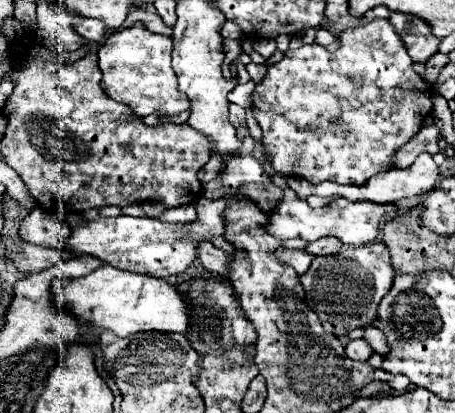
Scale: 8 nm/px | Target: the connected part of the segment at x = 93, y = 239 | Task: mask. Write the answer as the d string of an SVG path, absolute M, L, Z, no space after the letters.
M199 196L199 198L197 198L197 200L195 200L195 202L193 202L193 204L195 204L195 208L197 208L197 220L195 220L195 222L187 222L187 224L179 224L179 222L177 222L177 224L173 224L173 222L159 222L159 220L155 220L155 218L133 218L133 216L119 216L119 218L99 218L99 220L93 220L93 222L90 222L90 221L85 221L85 223L87 223L87 222L89 222L89 224L81 224L81 222L77 222L77 221L76 221L76 220L73 220L73 218L71 218L71 220L69 220L69 225L70 225L70 227L71 227L71 236L70 236L70 238L69 238L69 244L70 244L70 246L71 246L71 247L72 247L72 251L73 251L73 252L74 252L74 253L75 253L75 254L76 254L76 255L81 255L81 252L85 252L85 254L91 254L91 256L97 256L97 258L99 258L99 260L105 260L105 262L109 262L109 264L111 264L111 266L115 266L115 268L121 268L121 270L129 270L129 272L139 272L139 274L149 274L149 276L157 276L157 278L171 278L171 276L175 276L175 274L181 274L181 272L185 272L185 270L187 270L187 266L189 266L189 264L191 264L191 262L193 262L193 260L195 260L195 258L197 258L197 240L199 240L199 238L203 238L203 240L211 240L211 238L213 238L213 236L223 236L223 234L225 234L225 224L223 224L223 220L221 220L221 212L223 212L223 210L225 210L225 204L227 204L227 202L229 202L229 200L223 200L223 198L219 198L219 200L209 200L209 198L203 198L203 196Z

